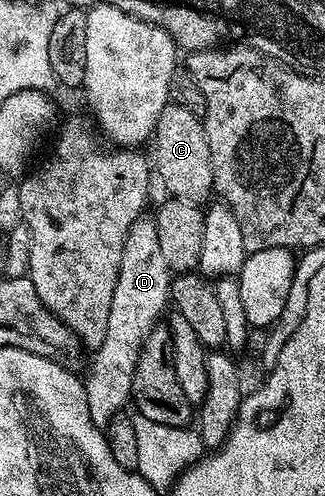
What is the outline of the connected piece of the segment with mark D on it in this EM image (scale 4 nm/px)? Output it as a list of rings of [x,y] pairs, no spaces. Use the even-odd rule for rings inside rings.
[[[154,218],[136,219],[123,246],[119,280],[109,309],[109,329],[105,329],[105,341],[94,348],[92,355],[95,356],[92,359],[90,356],[91,376],[83,379],[89,417],[93,417],[93,425],[100,429],[106,428],[112,417],[120,414],[126,403],[128,406],[132,402],[133,373],[139,364],[139,354],[143,351],[143,342],[156,326],[159,314],[168,310],[172,278],[173,272],[159,252]]]

